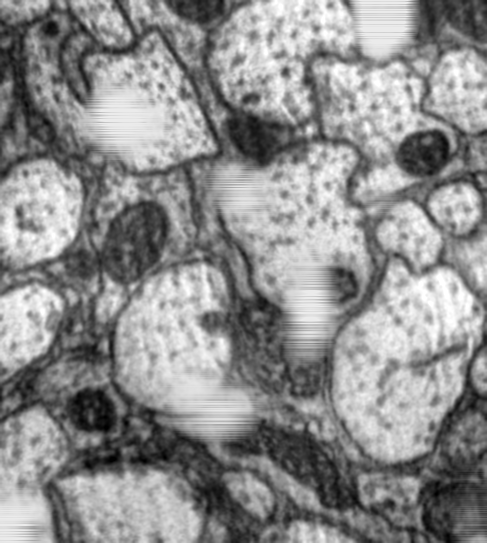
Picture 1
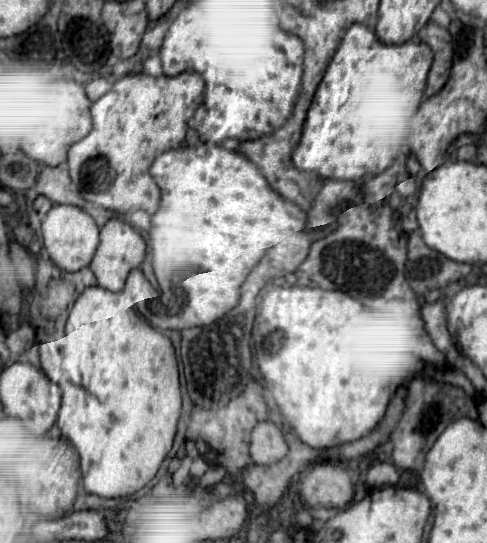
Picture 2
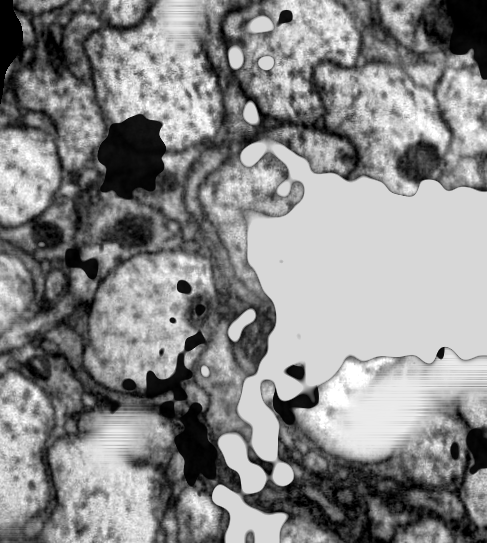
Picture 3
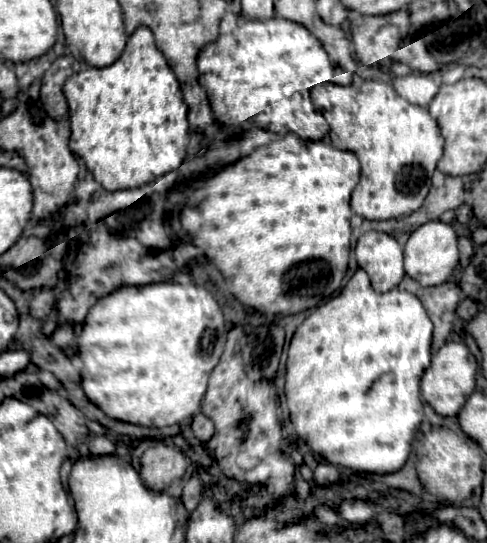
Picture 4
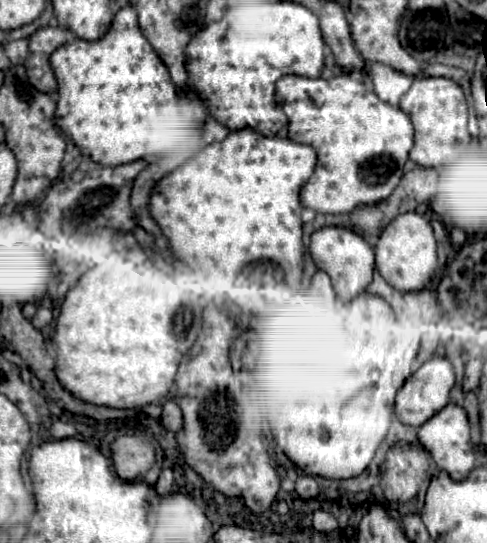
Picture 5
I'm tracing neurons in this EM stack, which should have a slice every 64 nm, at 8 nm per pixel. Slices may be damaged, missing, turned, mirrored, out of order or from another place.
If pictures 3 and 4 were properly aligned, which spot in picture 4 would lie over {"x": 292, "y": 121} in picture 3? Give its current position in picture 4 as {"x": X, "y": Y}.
{"x": 297, "y": 136}

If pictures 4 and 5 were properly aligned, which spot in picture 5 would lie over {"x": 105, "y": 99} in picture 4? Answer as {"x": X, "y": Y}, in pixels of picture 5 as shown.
{"x": 93, "y": 75}

